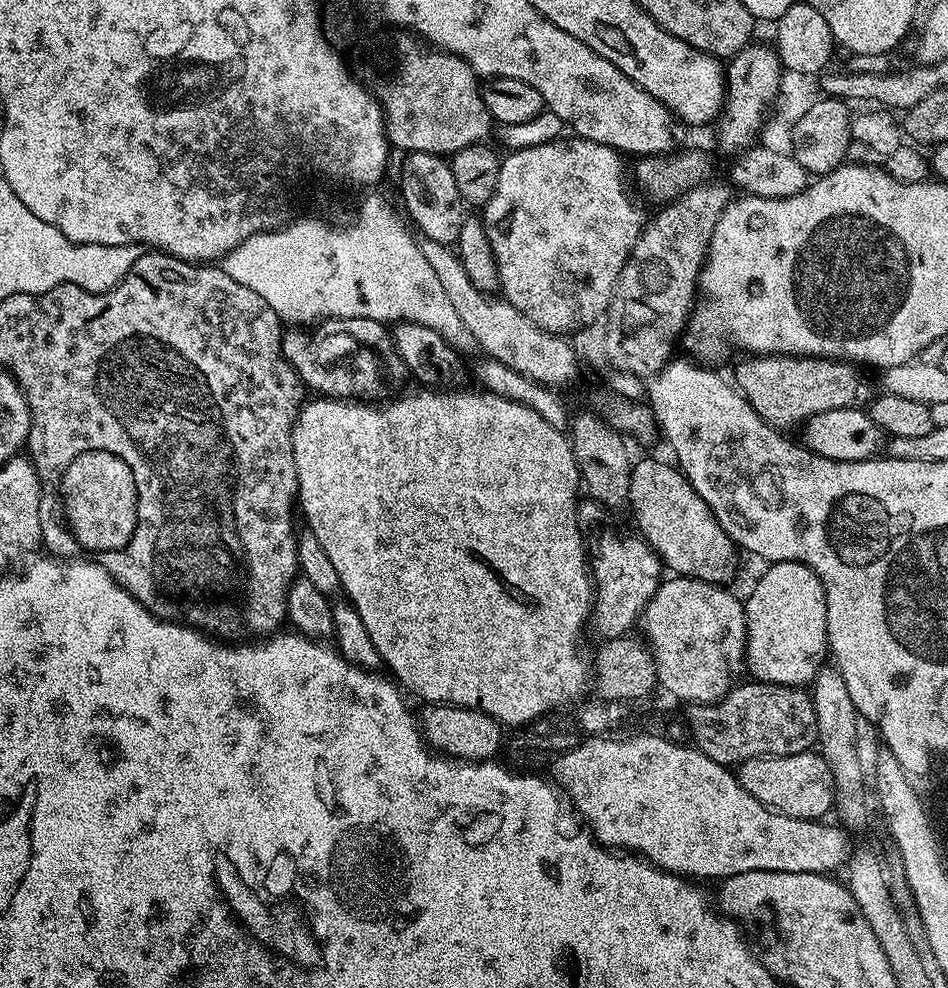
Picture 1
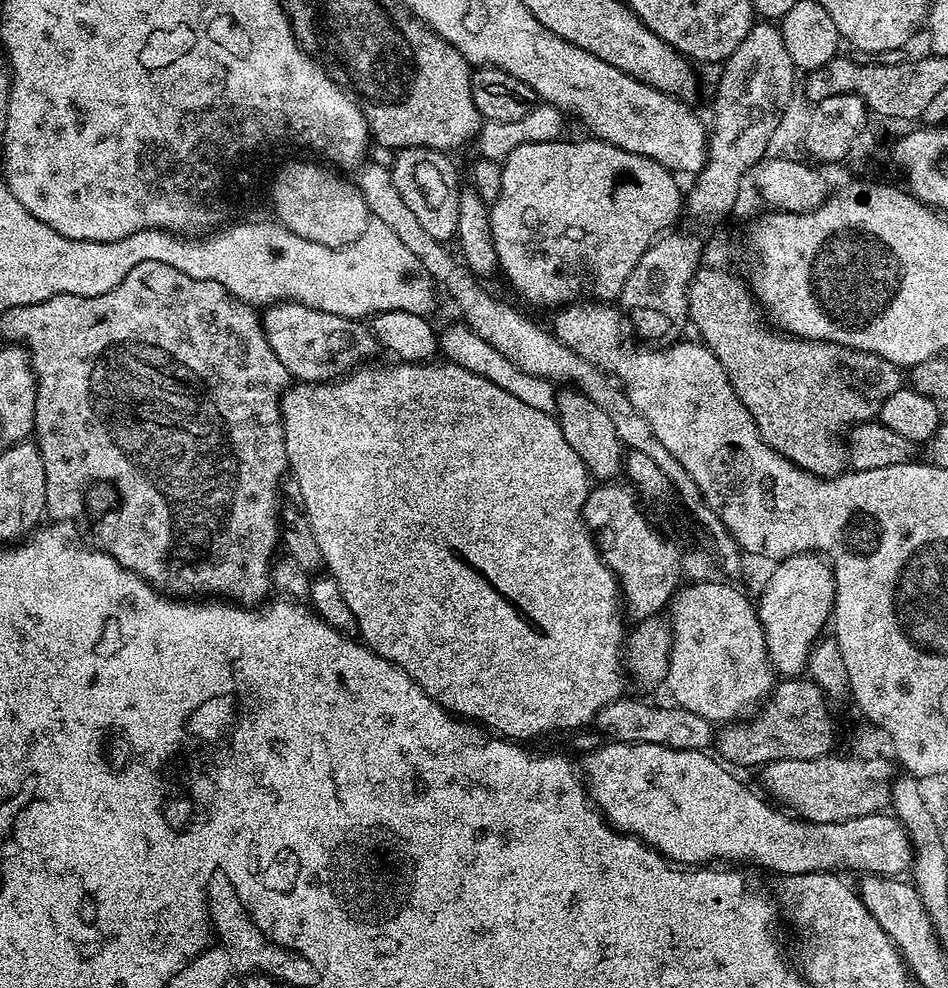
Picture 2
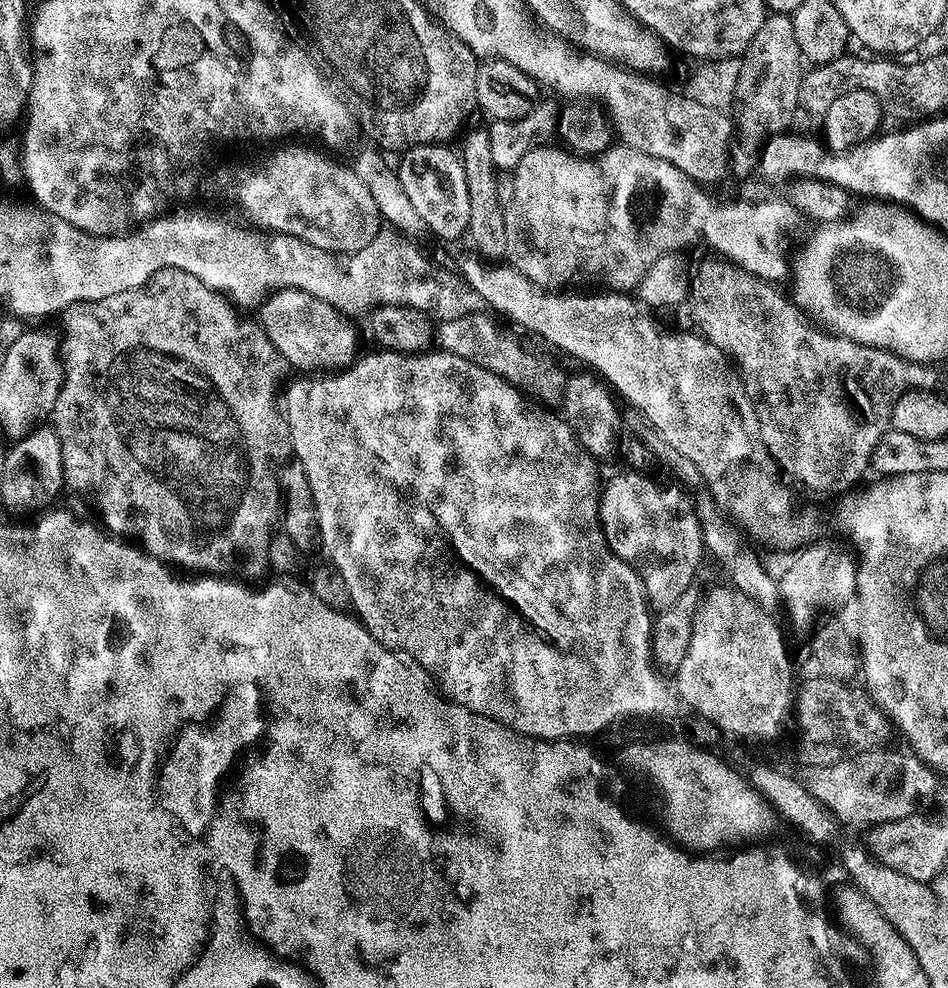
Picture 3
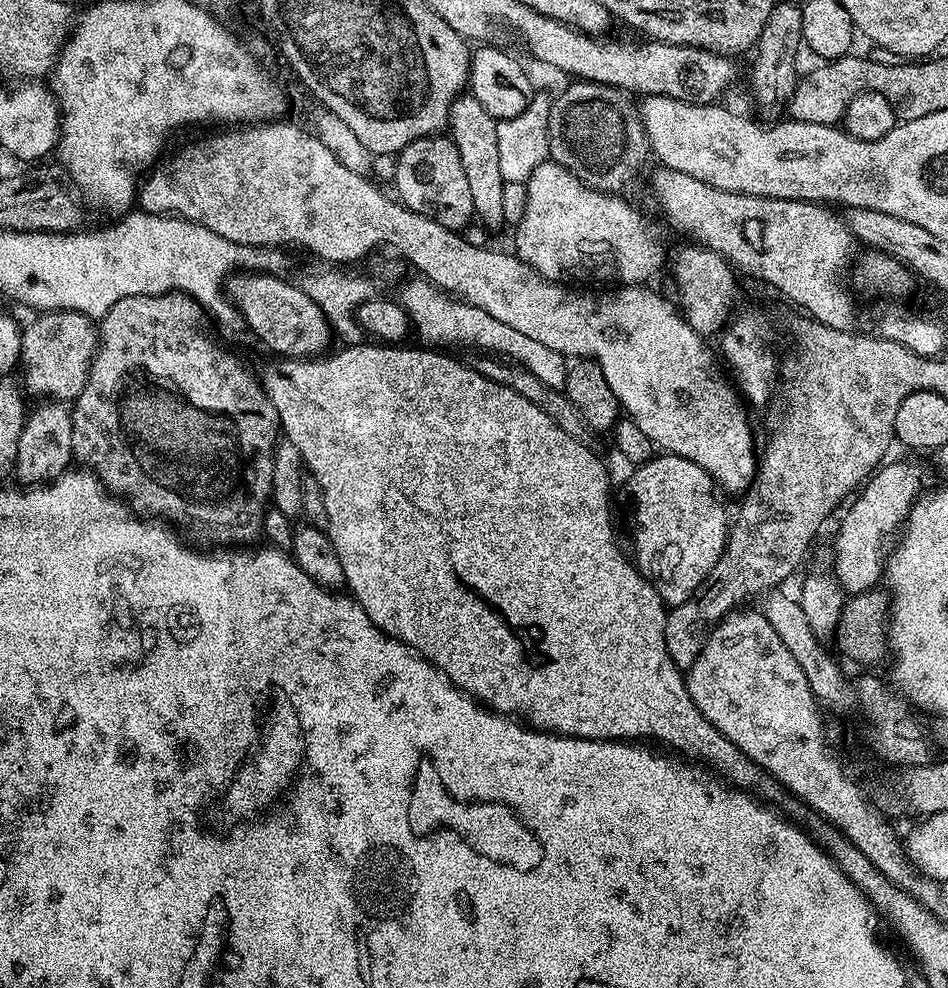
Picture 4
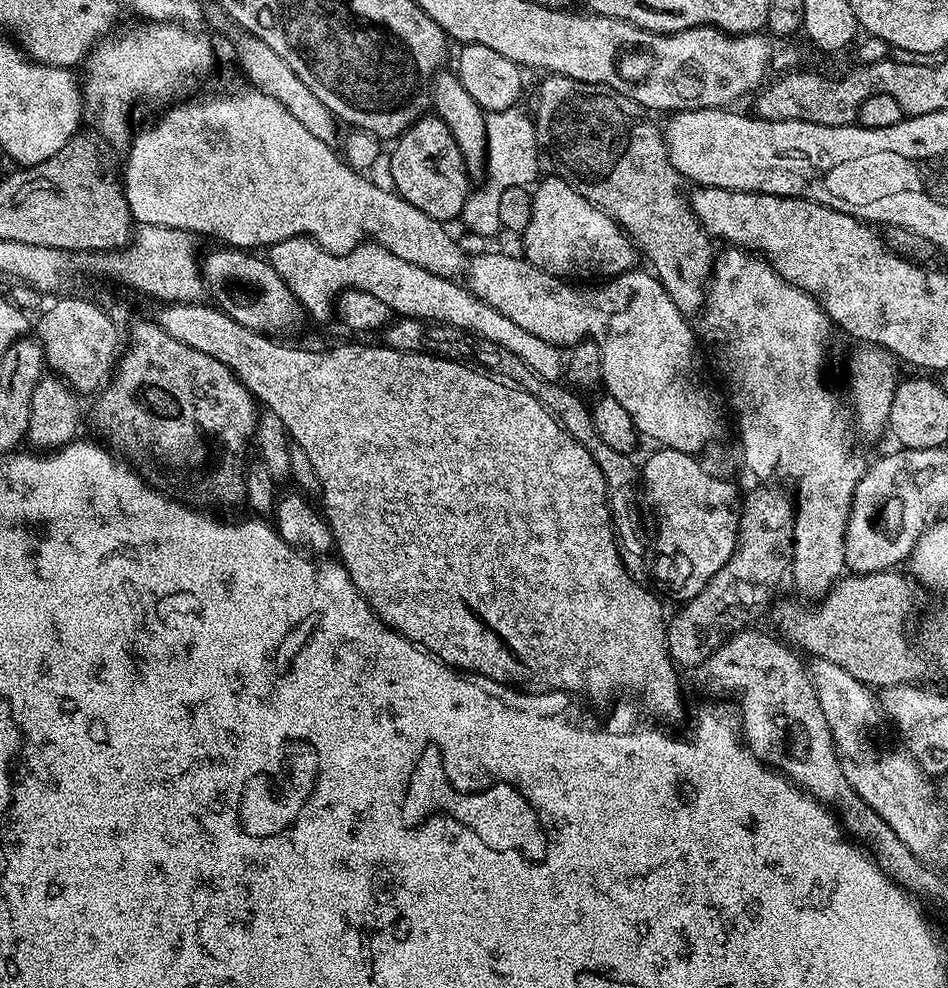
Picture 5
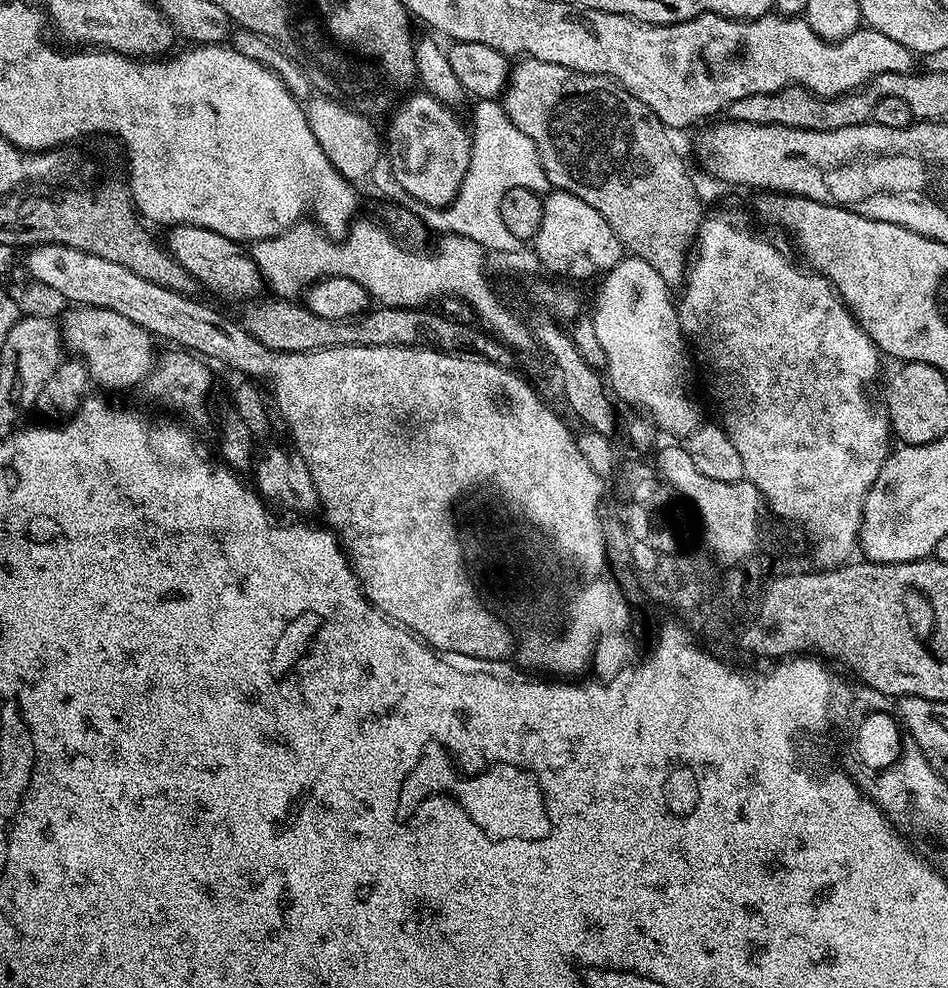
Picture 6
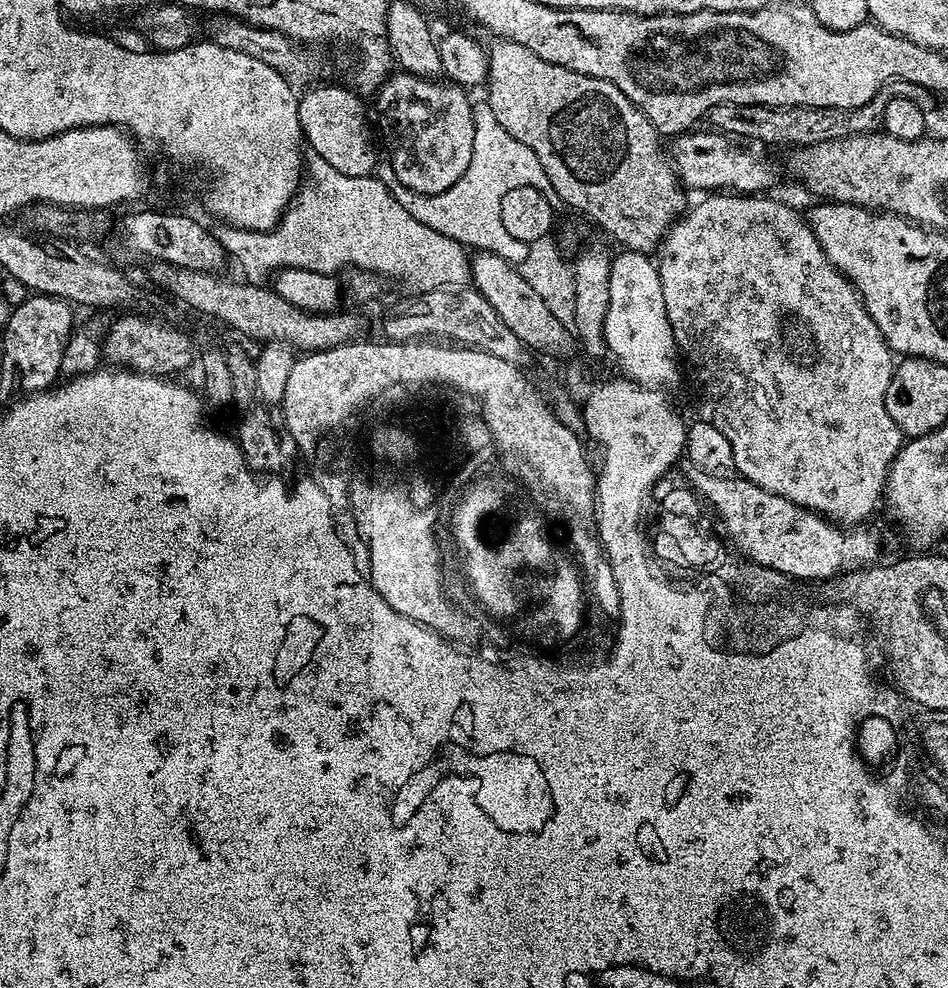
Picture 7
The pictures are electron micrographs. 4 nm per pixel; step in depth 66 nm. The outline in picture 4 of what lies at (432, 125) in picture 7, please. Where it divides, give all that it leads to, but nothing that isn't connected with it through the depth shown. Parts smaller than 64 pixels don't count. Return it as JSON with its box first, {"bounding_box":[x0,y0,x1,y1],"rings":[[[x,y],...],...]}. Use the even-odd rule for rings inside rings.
{"bounding_box":[394,134,473,230],"rings":[[[448,134],[422,136],[406,145],[394,160],[394,176],[396,172],[396,192],[401,204],[410,210],[438,222],[438,226],[446,226],[453,230],[467,229],[473,219],[473,207],[469,183],[466,182],[465,171],[462,170],[461,159],[458,156],[452,137]]]}

